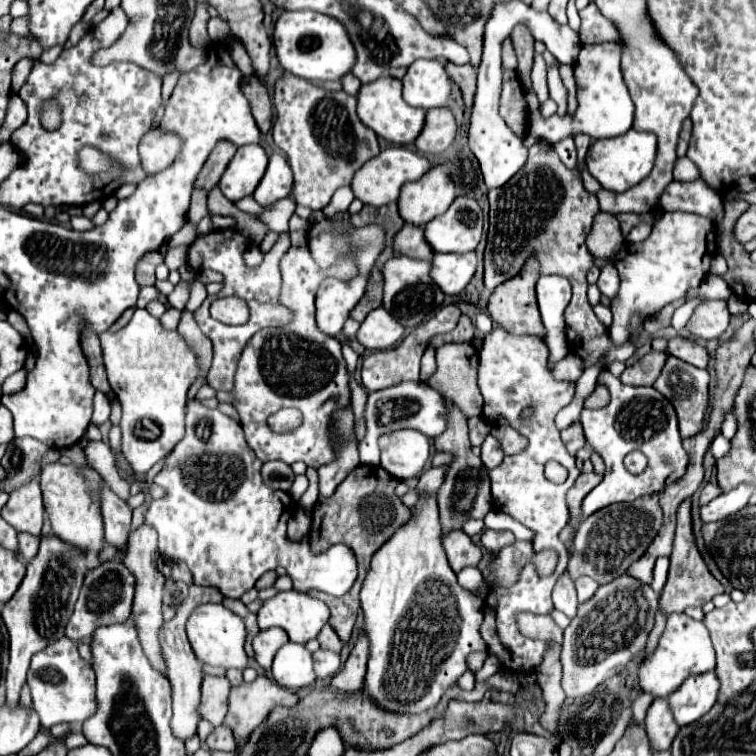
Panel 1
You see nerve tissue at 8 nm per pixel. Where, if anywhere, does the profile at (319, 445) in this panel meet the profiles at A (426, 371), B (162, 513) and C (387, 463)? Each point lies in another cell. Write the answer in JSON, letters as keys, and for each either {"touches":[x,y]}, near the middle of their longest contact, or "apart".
{"A":"apart","B":{"touches":[248,443]},"C":"apart"}

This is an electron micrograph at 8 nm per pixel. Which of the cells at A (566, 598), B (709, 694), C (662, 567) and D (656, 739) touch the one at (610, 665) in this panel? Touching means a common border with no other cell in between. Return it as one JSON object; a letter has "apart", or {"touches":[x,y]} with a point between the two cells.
{"A":{"touches":[575,612]},"B":"apart","C":{"touches":[653,590]},"D":"apart"}

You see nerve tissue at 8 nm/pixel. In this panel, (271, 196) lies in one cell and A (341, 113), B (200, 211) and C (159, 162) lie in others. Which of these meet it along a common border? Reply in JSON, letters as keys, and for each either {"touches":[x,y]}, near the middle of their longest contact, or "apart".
{"A":{"touches":[289,167]},"B":"apart","C":"apart"}

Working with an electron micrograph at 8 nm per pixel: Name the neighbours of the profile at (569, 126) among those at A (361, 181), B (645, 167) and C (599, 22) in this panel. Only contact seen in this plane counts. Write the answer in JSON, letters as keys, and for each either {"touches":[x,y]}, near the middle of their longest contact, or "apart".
{"A":"apart","B":{"touches":[612,136]},"C":{"touches":[602,41]}}

